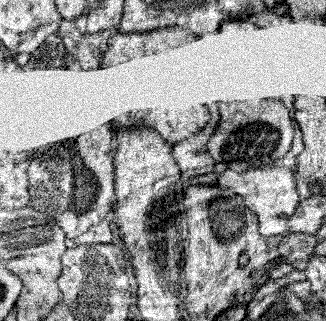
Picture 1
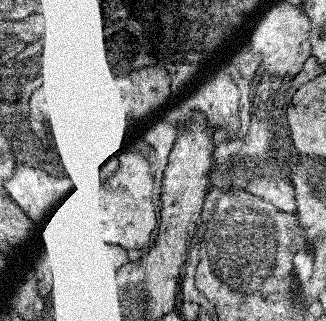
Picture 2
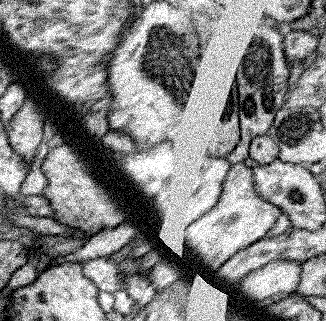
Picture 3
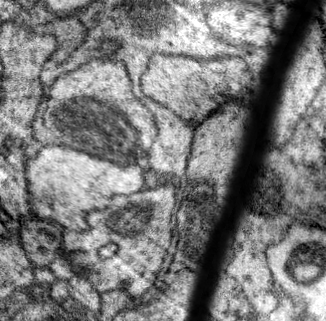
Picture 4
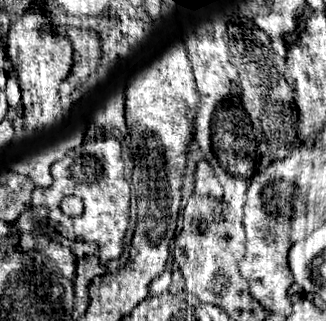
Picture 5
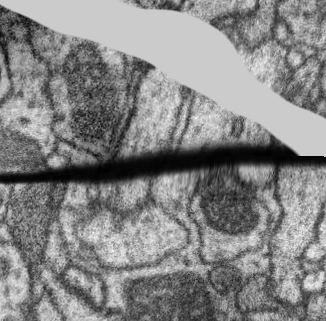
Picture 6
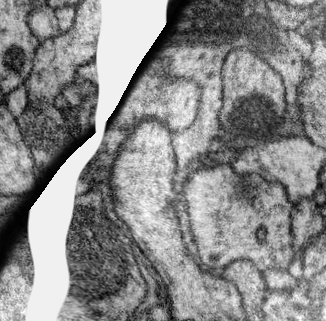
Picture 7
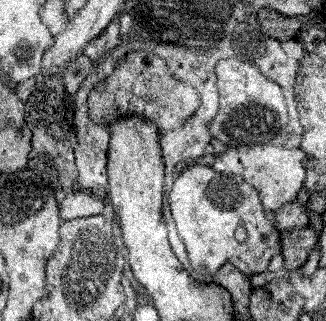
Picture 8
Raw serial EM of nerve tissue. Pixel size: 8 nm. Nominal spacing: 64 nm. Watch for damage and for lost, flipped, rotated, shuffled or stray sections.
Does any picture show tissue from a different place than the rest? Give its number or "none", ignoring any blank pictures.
3

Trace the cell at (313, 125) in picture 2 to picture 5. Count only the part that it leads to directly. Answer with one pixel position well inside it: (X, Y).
(313, 74)

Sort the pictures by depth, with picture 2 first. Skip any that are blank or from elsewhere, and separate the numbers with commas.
2, 7, 8, 6, 1, 4, 5

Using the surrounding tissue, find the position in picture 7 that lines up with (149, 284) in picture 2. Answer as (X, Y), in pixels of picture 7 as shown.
(200, 296)

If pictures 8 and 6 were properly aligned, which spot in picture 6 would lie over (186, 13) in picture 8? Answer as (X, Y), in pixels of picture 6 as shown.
(169, 306)

